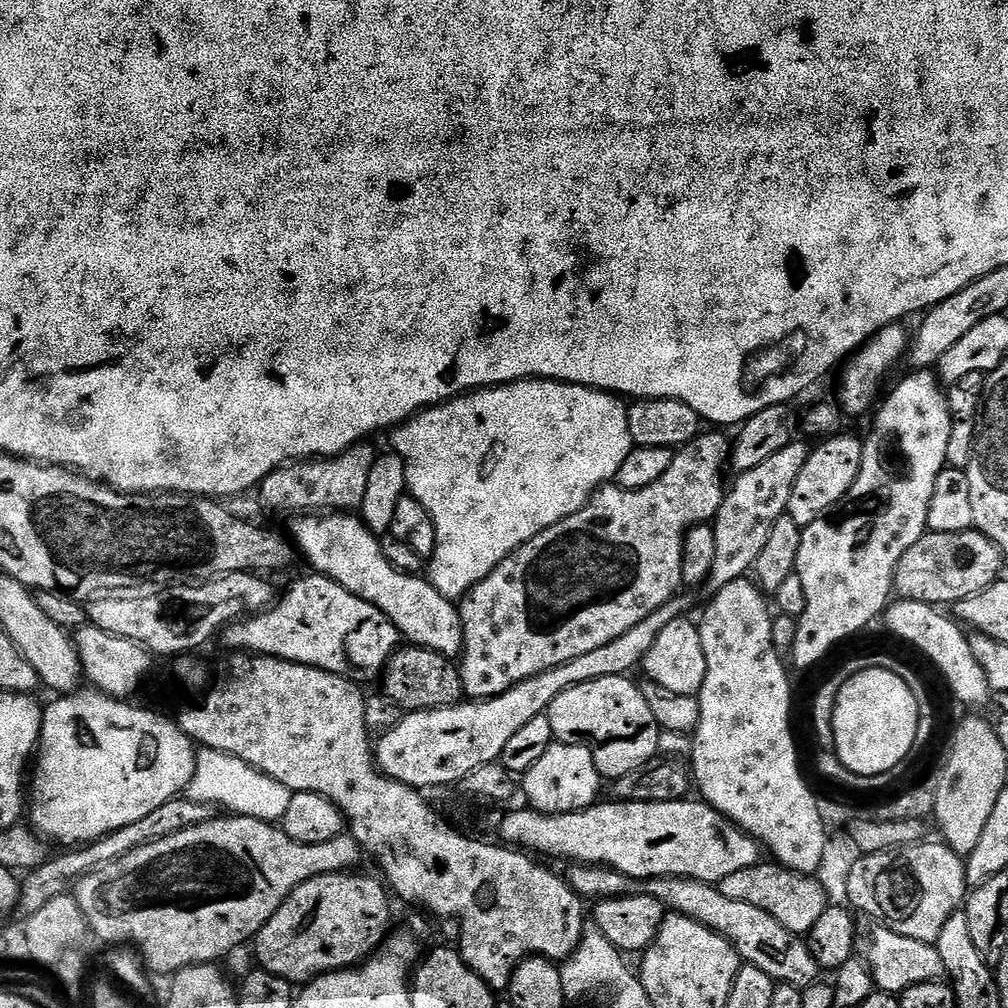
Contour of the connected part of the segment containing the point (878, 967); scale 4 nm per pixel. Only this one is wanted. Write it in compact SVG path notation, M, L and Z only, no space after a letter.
M861 915L856 921L856 956L872 967L872 977L881 992L899 994L922 982L943 981L946 976L942 957L938 955L935 944L918 942L918 938L894 934L894 930L865 915Z

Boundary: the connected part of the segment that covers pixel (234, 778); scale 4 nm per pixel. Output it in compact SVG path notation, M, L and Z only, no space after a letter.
M200 750L196 754L196 773L186 789L187 799L203 804L214 804L228 814L249 816L269 822L283 821L286 806L290 806L293 792L282 782L262 774L254 766L225 752Z

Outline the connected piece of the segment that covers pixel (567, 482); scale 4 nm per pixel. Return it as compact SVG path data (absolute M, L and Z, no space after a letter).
M519 380L513 384L499 384L496 388L478 388L475 392L466 392L462 396L456 396L445 404L435 404L432 408L426 408L423 412L404 421L391 433L392 448L395 455L402 458L404 473L408 483L406 492L422 506L426 506L426 514L434 522L436 531L436 545L434 554L427 561L426 579L429 584L438 590L447 600L456 602L463 598L482 578L486 578L511 552L518 550L530 538L542 534L550 526L562 522L570 514L582 510L582 506L588 504L588 500L596 492L597 488L603 488L609 482L615 481L618 470L622 470L622 462L634 447L630 438L630 422L628 421L628 404L621 397L603 392L597 388L587 388L577 384L564 384L561 380Z

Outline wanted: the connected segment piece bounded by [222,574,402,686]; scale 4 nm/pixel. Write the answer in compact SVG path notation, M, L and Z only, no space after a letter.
M308 575L312 576L294 581L267 612L228 625L222 633L225 646L233 648L231 651L236 654L273 656L347 676L361 686L375 680L377 683L388 667L388 659L401 647L398 626L378 606L338 586L330 577Z

